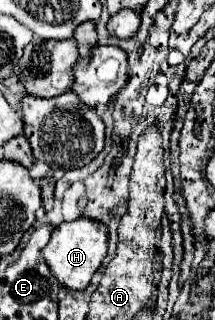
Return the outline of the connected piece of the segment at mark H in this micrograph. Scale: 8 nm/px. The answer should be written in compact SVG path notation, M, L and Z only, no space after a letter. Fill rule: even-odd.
M81 217L71 223L61 223L55 233L51 235L49 245L43 249L43 257L51 269L51 273L61 281L63 287L69 287L73 291L87 289L91 283L91 277L101 267L105 255L109 249L109 237L107 237L107 225L93 221L89 217Z

